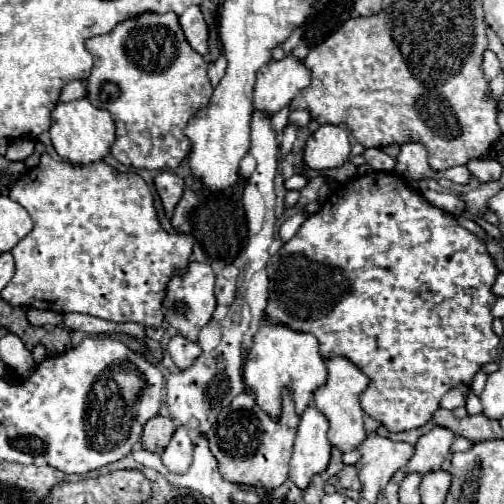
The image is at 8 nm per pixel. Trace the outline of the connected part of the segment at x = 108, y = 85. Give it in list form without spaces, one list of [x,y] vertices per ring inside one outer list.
[[[141,13],[139,17],[119,23],[111,33],[89,37],[85,47],[95,59],[91,75],[87,77],[87,99],[109,111],[117,129],[111,155],[119,163],[135,169],[177,169],[191,151],[191,141],[183,129],[213,95],[213,87],[207,77],[207,63],[185,39],[177,13]]]

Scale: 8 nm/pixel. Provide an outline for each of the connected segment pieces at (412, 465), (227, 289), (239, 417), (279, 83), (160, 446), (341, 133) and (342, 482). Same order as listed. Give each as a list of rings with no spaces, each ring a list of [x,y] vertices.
[[[433,427],[429,433],[425,433],[417,445],[413,457],[405,465],[405,473],[431,473],[435,469],[441,469],[443,461],[449,455],[451,443],[455,435],[445,427]]]
[[[225,265],[215,279],[215,297],[219,305],[231,305],[237,291],[237,267]]]
[[[283,391],[281,421],[273,421],[269,415],[265,415],[263,409],[253,409],[253,403],[255,397],[251,393],[241,393],[229,403],[229,407],[221,411],[217,427],[209,433],[209,449],[215,455],[219,473],[225,481],[253,489],[277,489],[283,485],[283,481],[287,481],[299,417],[287,391]]]
[[[295,57],[271,61],[257,73],[253,87],[253,109],[275,115],[309,85],[311,71]]]
[[[153,417],[151,421],[147,421],[147,425],[143,427],[143,449],[147,451],[155,451],[155,453],[163,453],[163,449],[169,445],[173,433],[175,433],[177,425],[171,417]]]
[[[321,125],[305,143],[303,161],[311,169],[341,167],[351,153],[349,133],[339,125]]]
[[[345,465],[337,475],[335,475],[335,485],[343,487],[343,489],[359,489],[359,475],[357,469],[353,465]]]

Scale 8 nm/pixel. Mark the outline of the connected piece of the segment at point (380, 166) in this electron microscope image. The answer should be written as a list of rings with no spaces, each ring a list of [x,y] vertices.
[[[369,147],[365,149],[363,153],[367,165],[371,165],[375,171],[381,171],[381,173],[391,173],[395,169],[395,159],[389,157],[383,149],[379,147]]]

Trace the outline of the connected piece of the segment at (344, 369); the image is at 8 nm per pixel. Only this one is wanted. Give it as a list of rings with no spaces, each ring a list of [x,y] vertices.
[[[333,357],[327,361],[327,383],[315,391],[313,405],[319,409],[319,413],[323,413],[327,417],[327,421],[329,421],[327,437],[329,437],[331,445],[335,445],[341,451],[357,449],[367,437],[367,431],[363,427],[365,413],[359,403],[359,397],[367,389],[367,385],[369,385],[369,379],[349,359]]]

